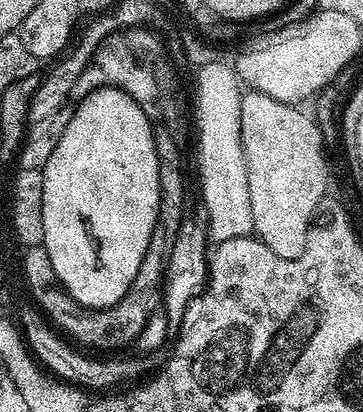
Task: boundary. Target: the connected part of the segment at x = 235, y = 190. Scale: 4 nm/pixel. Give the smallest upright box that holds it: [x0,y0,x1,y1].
[195,60,252,242]

